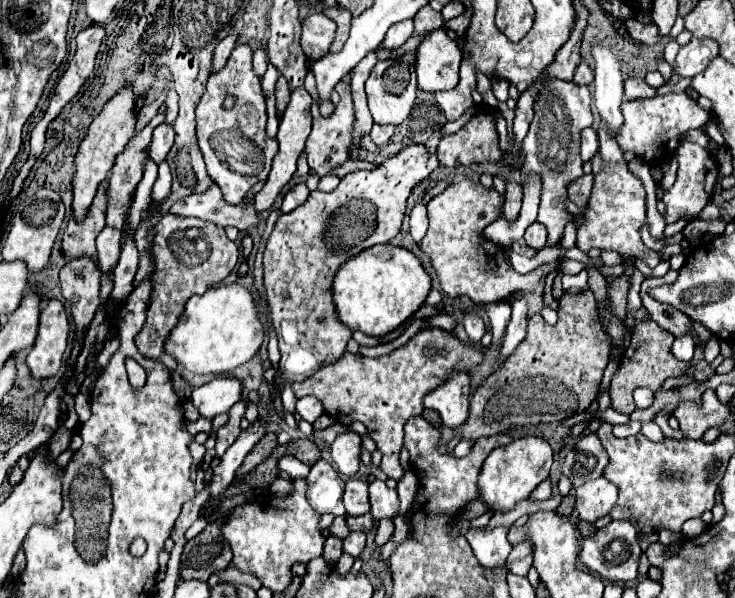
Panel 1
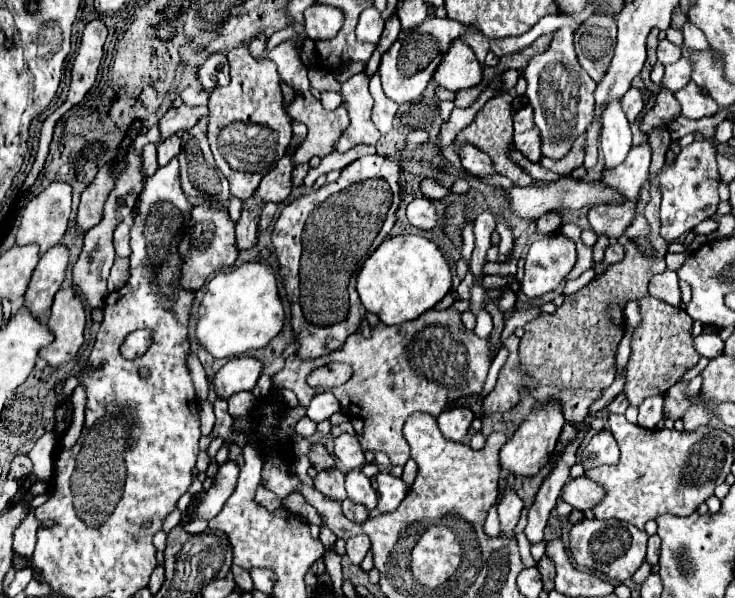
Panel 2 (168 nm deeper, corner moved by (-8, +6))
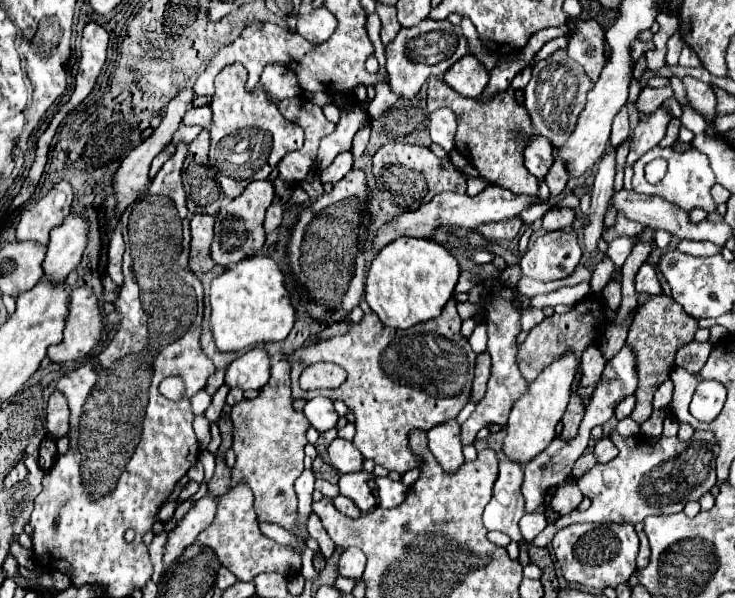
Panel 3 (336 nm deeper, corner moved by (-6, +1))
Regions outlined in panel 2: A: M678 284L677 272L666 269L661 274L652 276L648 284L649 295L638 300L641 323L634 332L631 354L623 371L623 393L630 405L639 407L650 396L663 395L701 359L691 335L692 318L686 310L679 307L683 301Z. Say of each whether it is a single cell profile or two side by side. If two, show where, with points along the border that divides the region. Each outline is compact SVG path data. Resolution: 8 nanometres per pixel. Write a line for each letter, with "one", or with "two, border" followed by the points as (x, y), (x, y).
A: two, border (649, 295), (651, 294), (678, 307)

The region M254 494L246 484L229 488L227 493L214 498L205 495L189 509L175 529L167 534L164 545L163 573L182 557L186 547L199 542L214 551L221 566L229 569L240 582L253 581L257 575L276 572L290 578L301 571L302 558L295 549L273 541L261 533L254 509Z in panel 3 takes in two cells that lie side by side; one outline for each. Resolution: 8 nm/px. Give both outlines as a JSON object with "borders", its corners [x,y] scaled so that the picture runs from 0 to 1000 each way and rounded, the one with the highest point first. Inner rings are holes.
{"borders":[[[[324,809],[322,814],[312,816],[309,824],[295,831],[293,865],[286,878],[282,878],[280,885],[275,886],[269,895],[268,906],[271,906],[273,913],[279,913],[291,921],[301,946],[312,952],[327,973],[340,973],[344,972],[344,967],[350,962],[370,957],[380,958],[381,962],[390,965],[390,968],[397,962],[403,962],[403,958],[410,955],[408,948],[411,948],[411,933],[408,926],[403,925],[401,918],[371,905],[355,891],[344,843],[346,826],[343,826],[337,811]]],[[[279,828],[257,851],[238,885],[227,893],[223,911],[222,958],[248,931],[253,915],[268,906],[269,895],[290,871],[294,860],[295,833]]]]}

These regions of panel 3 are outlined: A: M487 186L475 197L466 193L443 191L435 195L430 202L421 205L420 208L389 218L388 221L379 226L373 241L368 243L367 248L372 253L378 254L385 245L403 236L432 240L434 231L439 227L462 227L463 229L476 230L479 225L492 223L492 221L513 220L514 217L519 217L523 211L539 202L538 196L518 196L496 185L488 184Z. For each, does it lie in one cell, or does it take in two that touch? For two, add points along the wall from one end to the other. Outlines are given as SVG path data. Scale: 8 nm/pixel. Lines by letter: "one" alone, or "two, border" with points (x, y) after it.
A: one

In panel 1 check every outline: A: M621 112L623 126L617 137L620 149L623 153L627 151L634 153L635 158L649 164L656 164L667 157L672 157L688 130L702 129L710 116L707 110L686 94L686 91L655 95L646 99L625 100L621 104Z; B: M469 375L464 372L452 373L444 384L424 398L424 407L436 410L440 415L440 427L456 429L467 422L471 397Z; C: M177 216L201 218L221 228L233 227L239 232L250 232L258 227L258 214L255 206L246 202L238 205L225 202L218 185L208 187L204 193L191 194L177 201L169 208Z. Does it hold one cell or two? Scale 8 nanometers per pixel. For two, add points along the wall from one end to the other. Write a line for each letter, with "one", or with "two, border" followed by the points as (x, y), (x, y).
A: one
B: one
C: one

